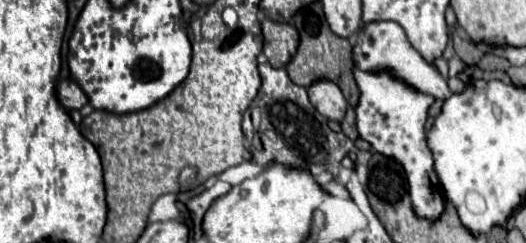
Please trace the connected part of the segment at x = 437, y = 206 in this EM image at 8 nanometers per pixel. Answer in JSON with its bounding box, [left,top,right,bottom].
[354,68,444,220]

